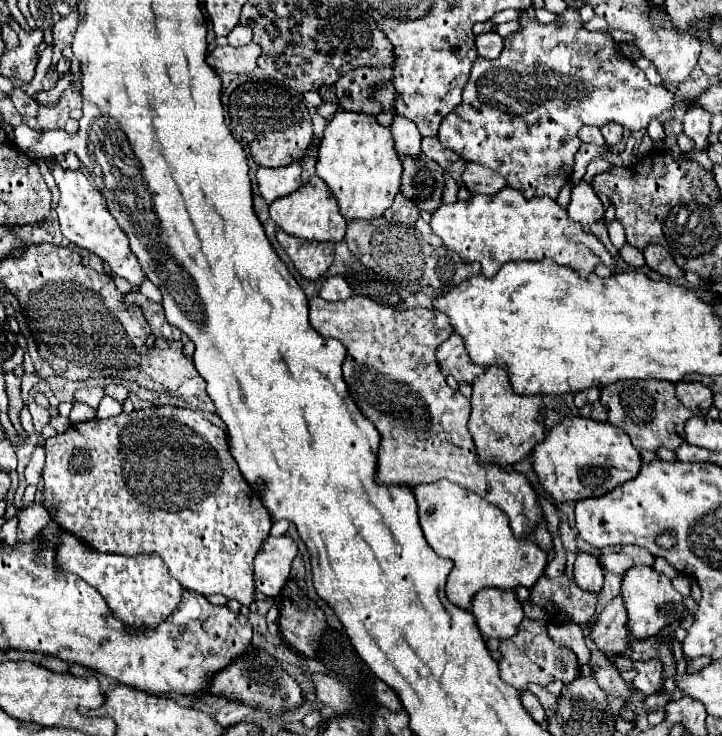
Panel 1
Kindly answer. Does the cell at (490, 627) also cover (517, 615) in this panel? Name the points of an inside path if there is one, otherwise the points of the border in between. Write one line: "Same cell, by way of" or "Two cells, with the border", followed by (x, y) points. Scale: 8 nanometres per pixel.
Same cell, by way of (488, 628), (485, 621), (497, 621)

